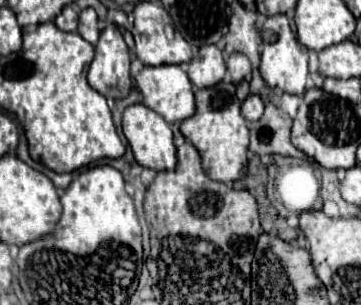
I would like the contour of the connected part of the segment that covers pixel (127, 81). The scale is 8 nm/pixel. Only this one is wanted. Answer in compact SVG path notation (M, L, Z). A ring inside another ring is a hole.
M111 24L105 30L101 30L99 42L95 44L95 58L89 66L87 80L105 98L117 100L117 98L125 98L129 94L129 90L131 90L131 58L129 58L129 48L117 26Z

